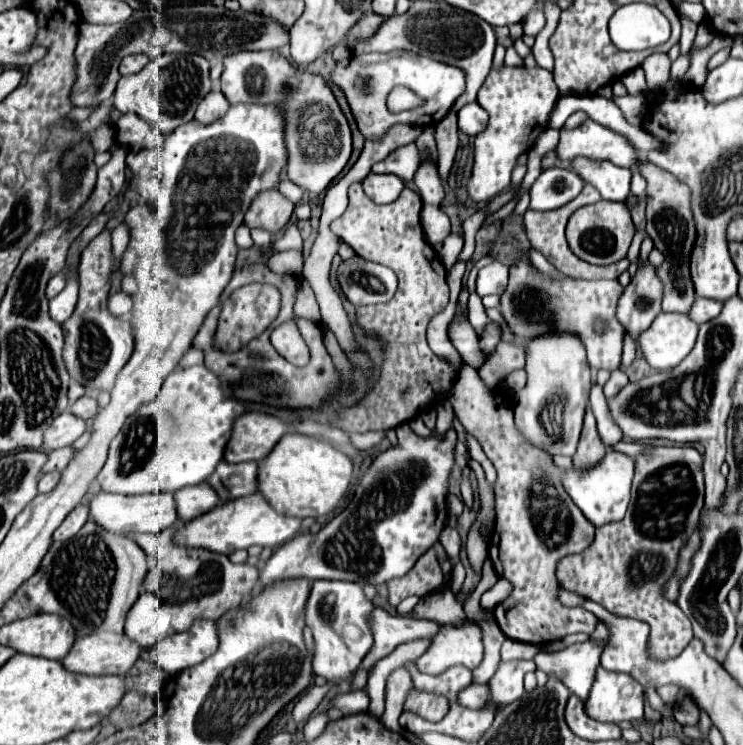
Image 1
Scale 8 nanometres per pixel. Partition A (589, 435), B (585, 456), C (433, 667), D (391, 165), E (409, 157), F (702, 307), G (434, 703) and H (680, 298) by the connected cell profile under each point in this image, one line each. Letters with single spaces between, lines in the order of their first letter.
A B
C
D E
F
G
H

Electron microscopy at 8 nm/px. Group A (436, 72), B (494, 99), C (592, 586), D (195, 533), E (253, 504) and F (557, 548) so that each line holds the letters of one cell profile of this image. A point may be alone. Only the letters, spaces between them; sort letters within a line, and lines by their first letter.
A
B
C
D E
F

